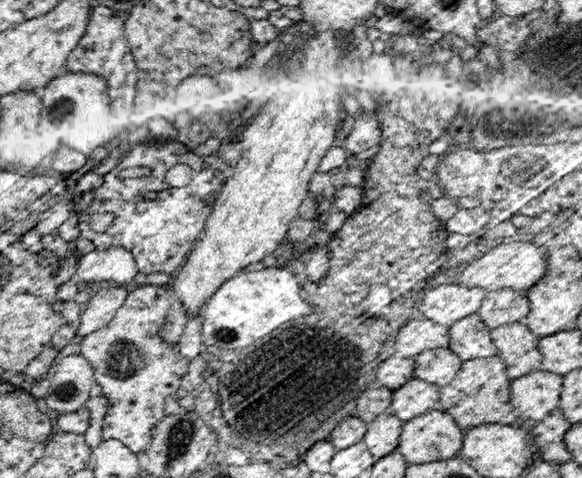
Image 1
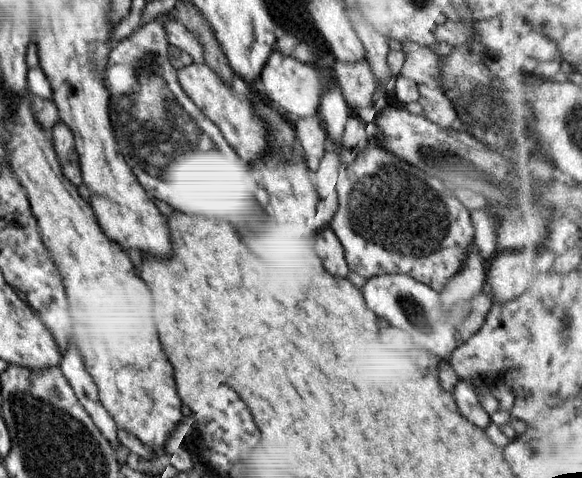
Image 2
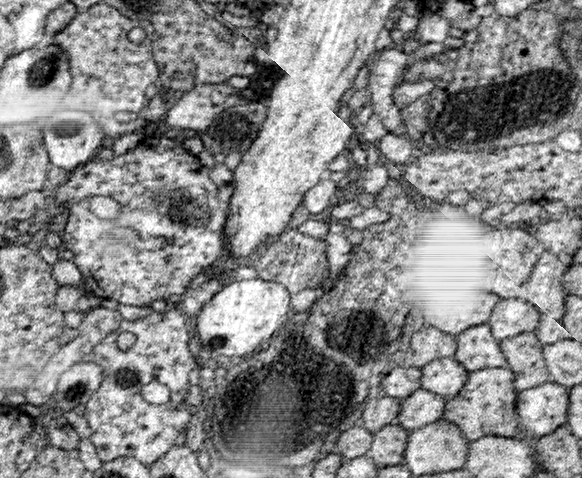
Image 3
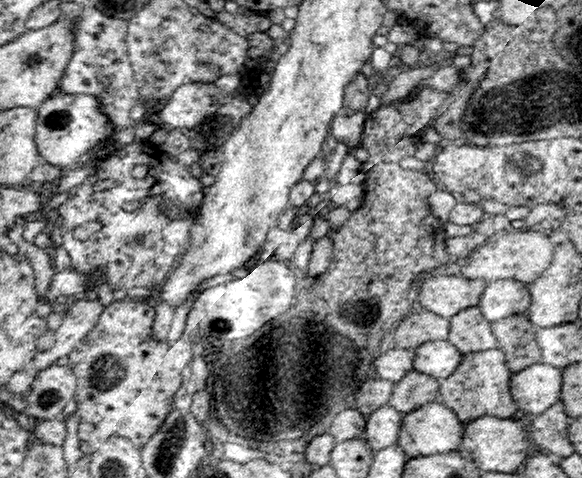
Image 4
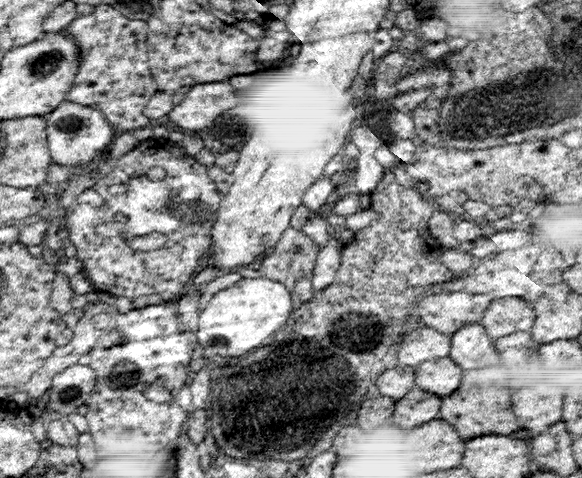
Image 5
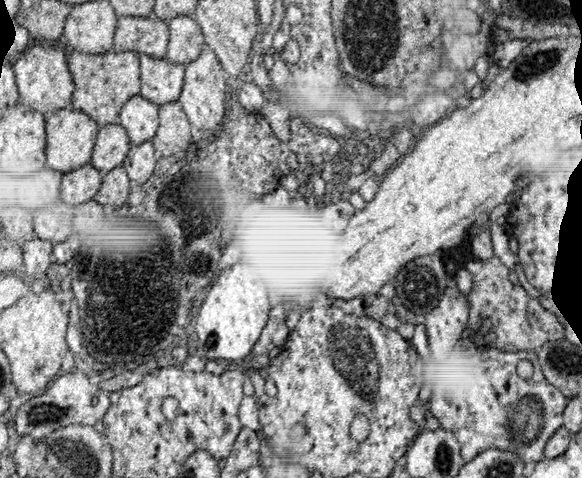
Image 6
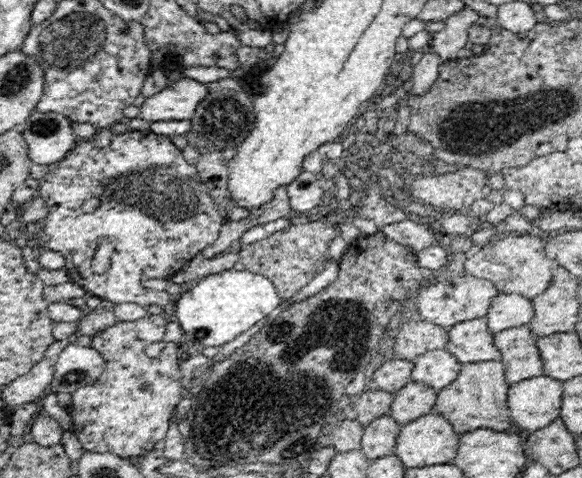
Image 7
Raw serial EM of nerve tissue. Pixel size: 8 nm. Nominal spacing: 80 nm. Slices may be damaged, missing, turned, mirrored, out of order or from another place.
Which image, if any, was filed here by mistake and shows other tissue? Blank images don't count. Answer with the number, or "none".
2

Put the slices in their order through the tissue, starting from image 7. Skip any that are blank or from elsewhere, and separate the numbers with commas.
7, 6, 3, 5, 4, 1

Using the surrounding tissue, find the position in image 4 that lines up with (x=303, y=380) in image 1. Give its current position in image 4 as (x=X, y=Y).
(x=302, y=372)

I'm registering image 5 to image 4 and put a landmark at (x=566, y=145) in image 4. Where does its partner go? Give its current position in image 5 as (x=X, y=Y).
(x=548, y=146)

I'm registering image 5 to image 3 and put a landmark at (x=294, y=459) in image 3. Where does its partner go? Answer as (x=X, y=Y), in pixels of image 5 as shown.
(x=292, y=459)

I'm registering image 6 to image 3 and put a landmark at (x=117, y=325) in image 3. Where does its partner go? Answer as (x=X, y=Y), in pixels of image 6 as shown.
(x=243, y=434)

